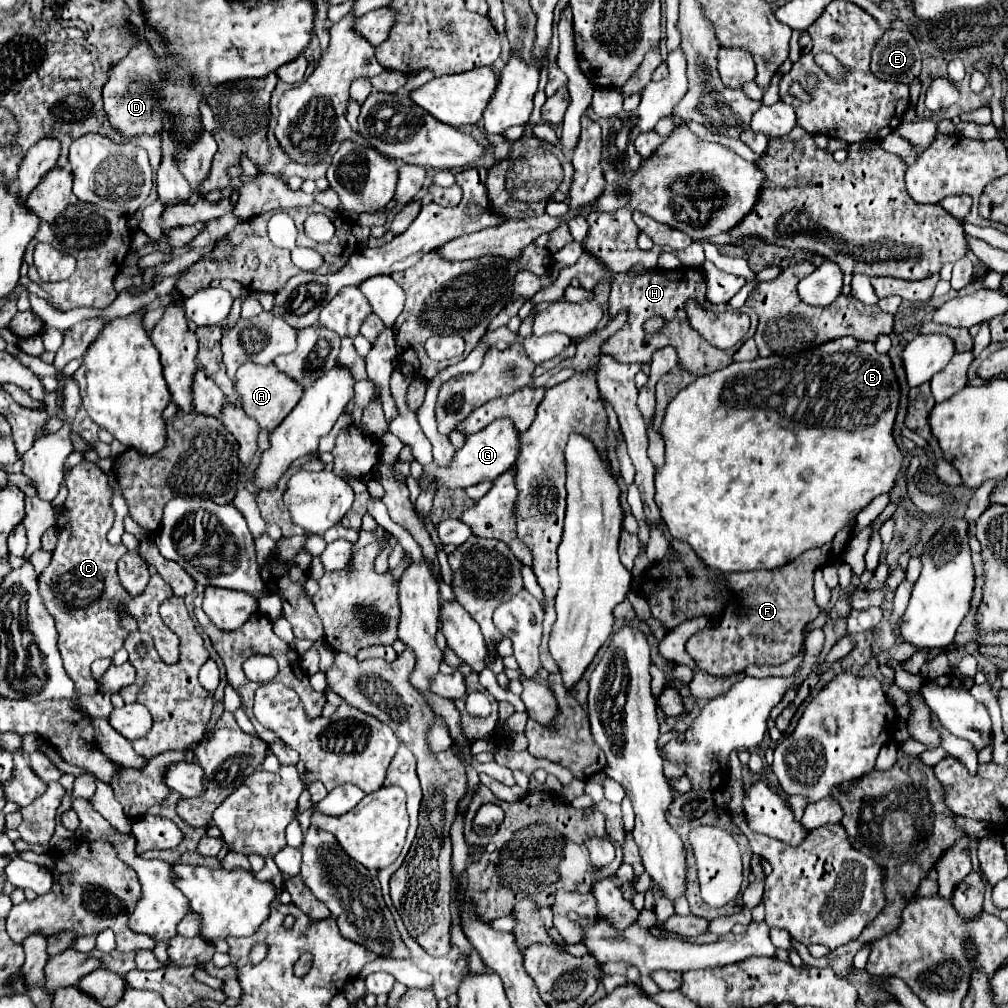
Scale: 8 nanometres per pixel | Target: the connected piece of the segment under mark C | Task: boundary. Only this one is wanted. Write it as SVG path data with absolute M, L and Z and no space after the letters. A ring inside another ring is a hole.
M83 460L65 472L65 486L69 494L63 504L63 512L57 518L59 540L51 564L39 576L39 594L43 596L47 610L55 616L59 652L69 678L75 680L79 694L91 694L97 692L97 682L91 678L89 666L97 658L111 658L119 648L123 648L125 638L129 636L129 632L121 626L123 612L117 610L119 604L125 606L125 614L137 620L137 628L141 632L149 632L153 636L163 662L175 664L179 660L179 638L163 624L157 612L159 604L173 596L171 586L167 586L159 574L153 574L145 590L137 596L131 596L119 582L117 562L127 548L123 544L113 546L107 542L107 532L115 518L107 474L93 462Z

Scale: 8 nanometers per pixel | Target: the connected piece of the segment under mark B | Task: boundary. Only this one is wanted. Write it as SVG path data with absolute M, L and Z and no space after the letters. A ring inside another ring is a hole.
M839 338L835 342L827 342L819 348L795 354L795 356L771 356L771 358L755 358L751 362L733 362L727 368L711 372L707 376L697 378L693 384L683 388L665 408L663 422L659 426L659 434L665 442L665 464L655 472L655 502L661 512L661 520L665 522L669 534L677 540L687 542L695 554L709 566L721 572L749 572L761 568L779 568L789 564L797 556L801 556L809 548L821 548L831 542L833 536L849 524L851 518L857 516L875 496L891 492L901 472L903 456L891 436L893 422L897 416L899 404L899 384L887 354L877 354L873 344L857 342L855 338ZM793 400L793 412L791 402Z

